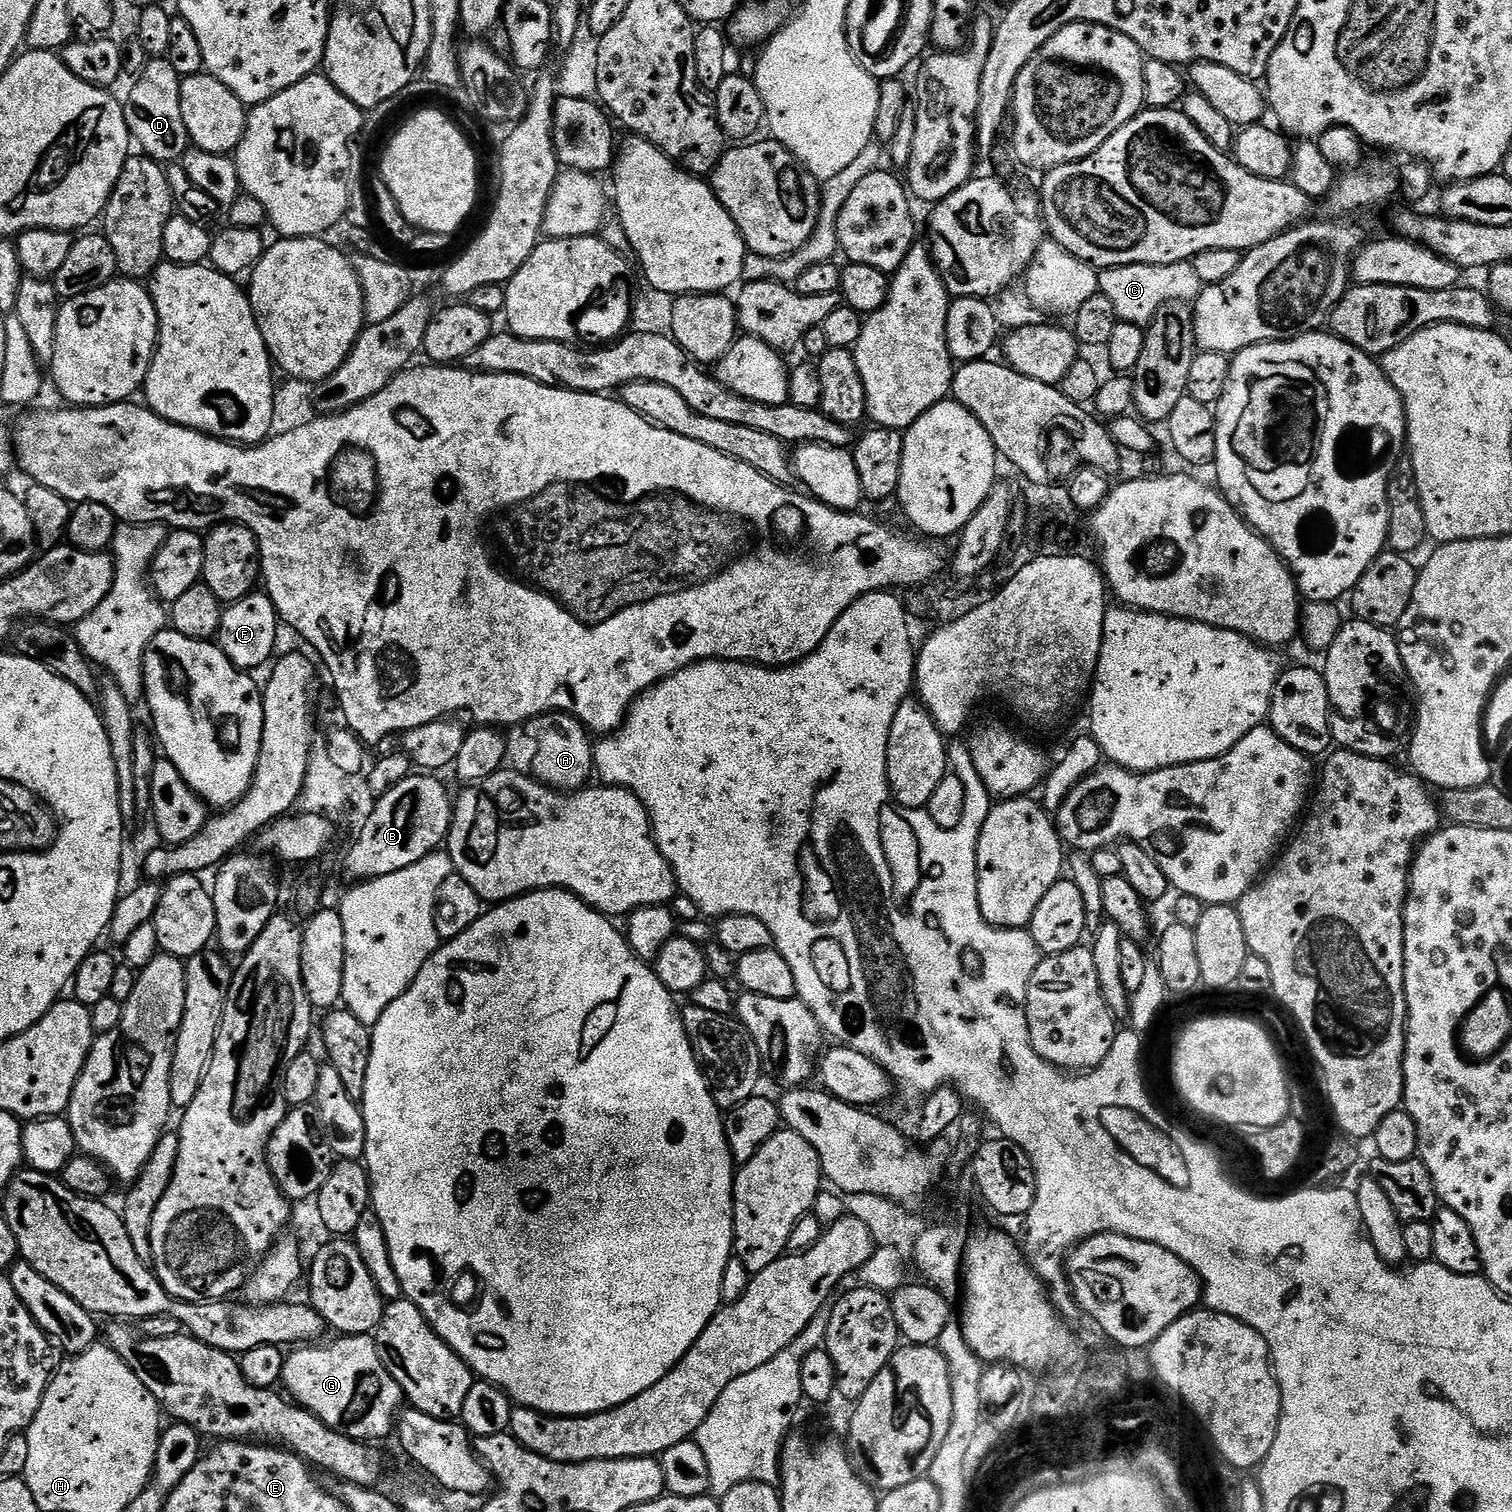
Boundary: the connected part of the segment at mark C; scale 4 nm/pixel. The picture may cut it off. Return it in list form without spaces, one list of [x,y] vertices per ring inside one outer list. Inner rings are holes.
[[[1193,263],[1131,264],[1128,267],[1107,268],[1100,272],[1099,293],[1110,299],[1119,321],[1146,326],[1151,323],[1162,305],[1192,302],[1200,295],[1200,282]]]

